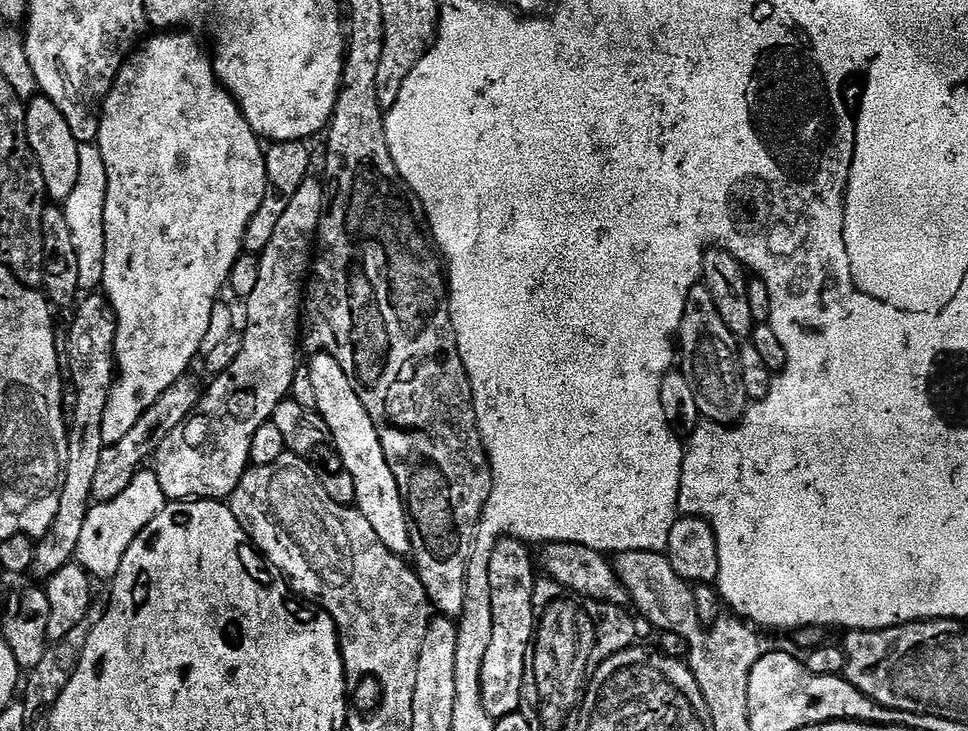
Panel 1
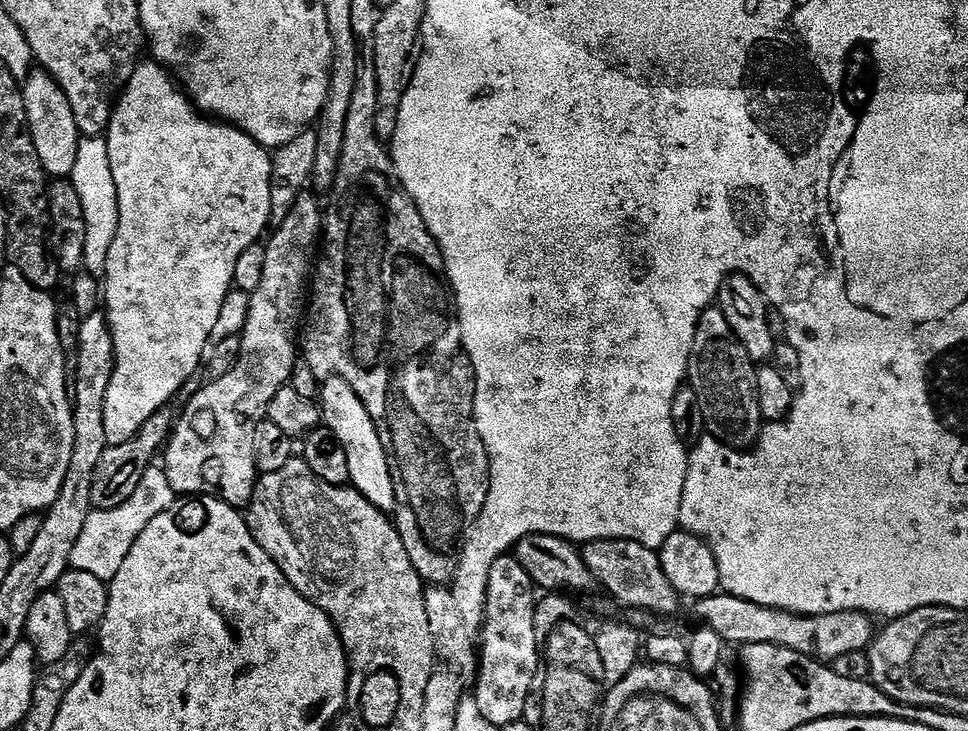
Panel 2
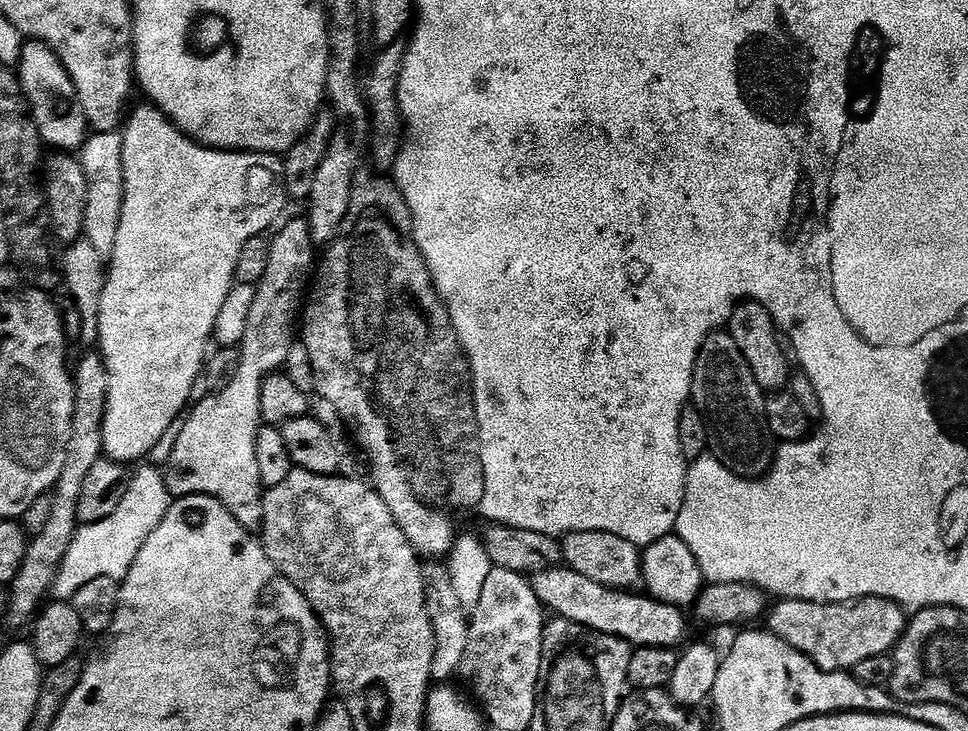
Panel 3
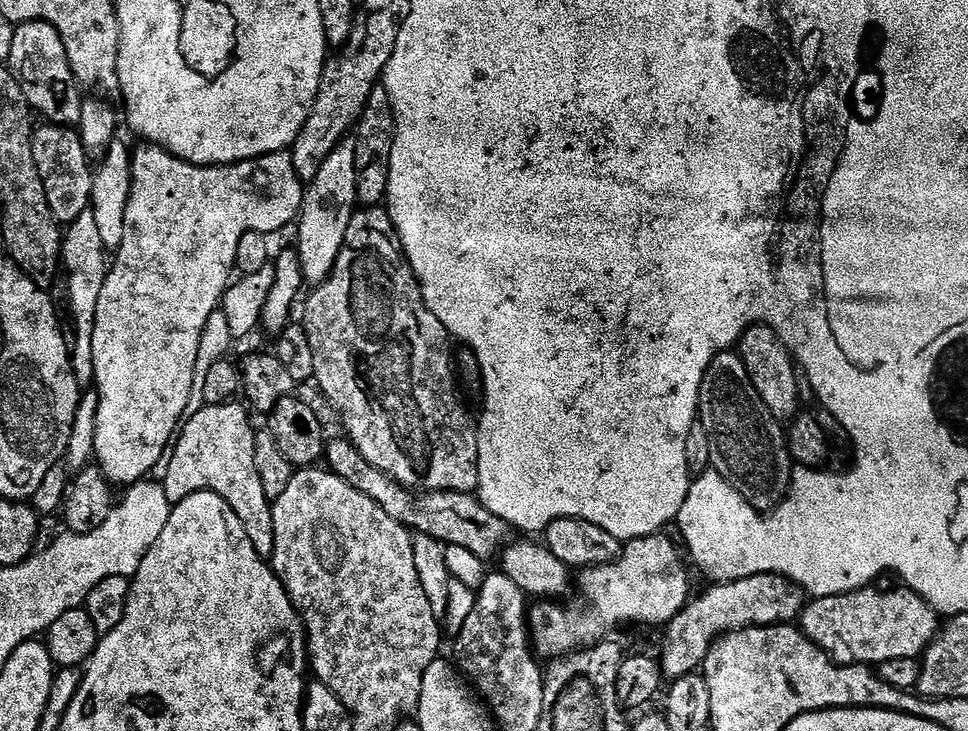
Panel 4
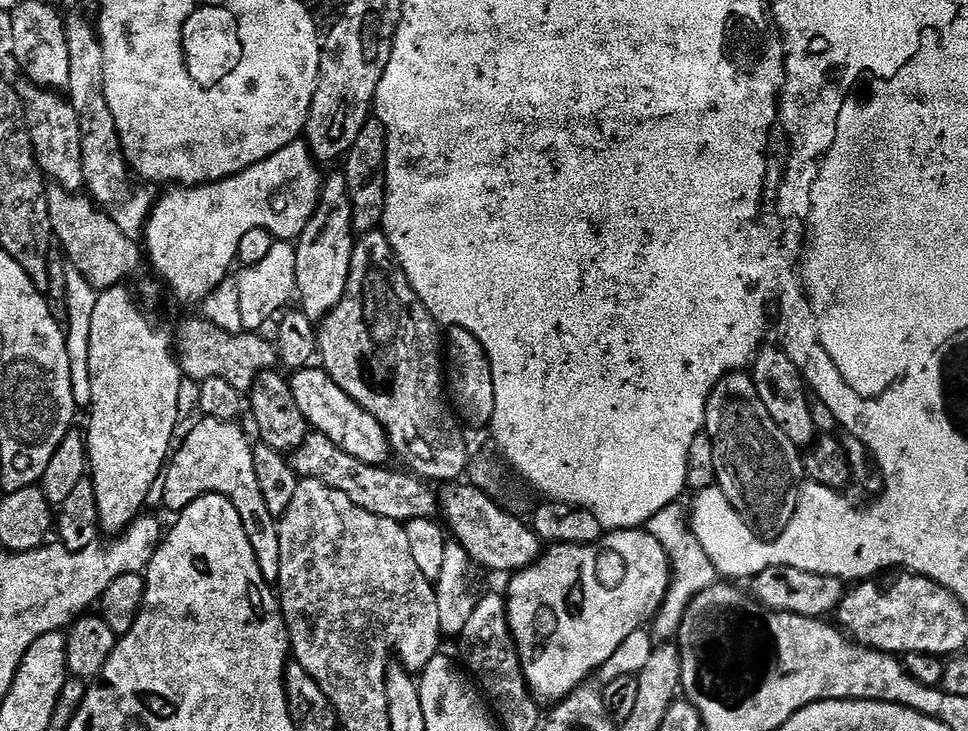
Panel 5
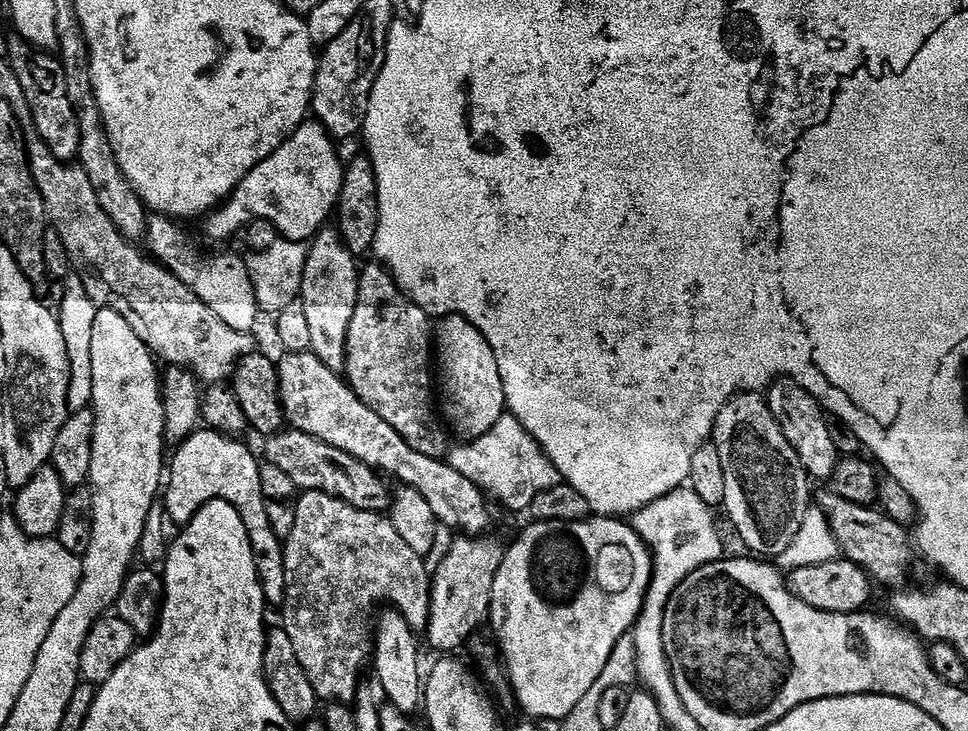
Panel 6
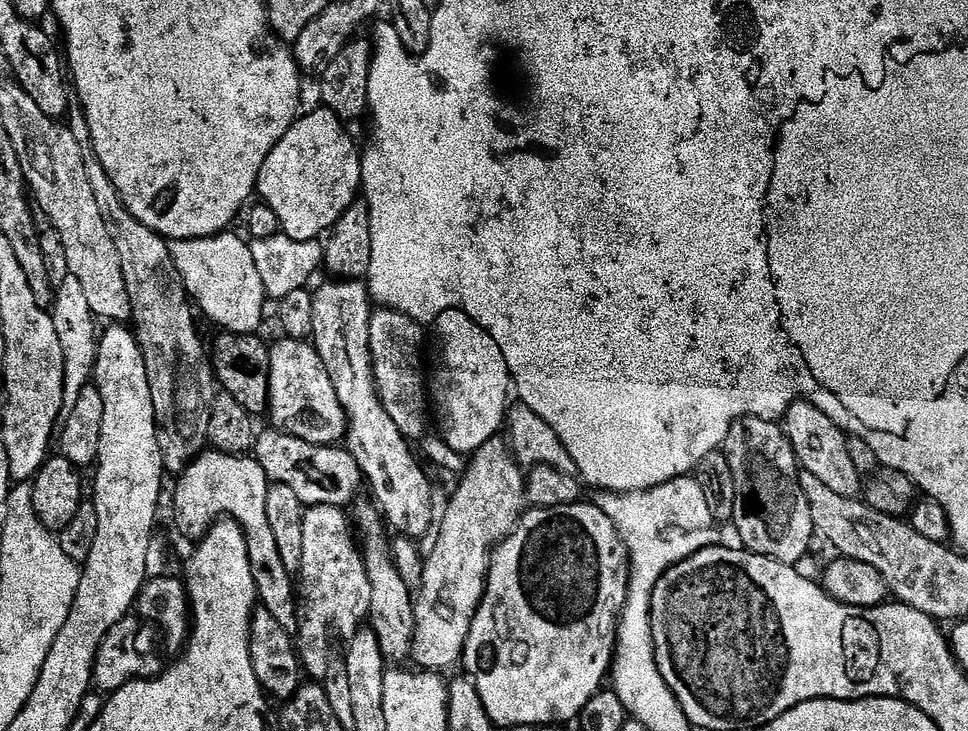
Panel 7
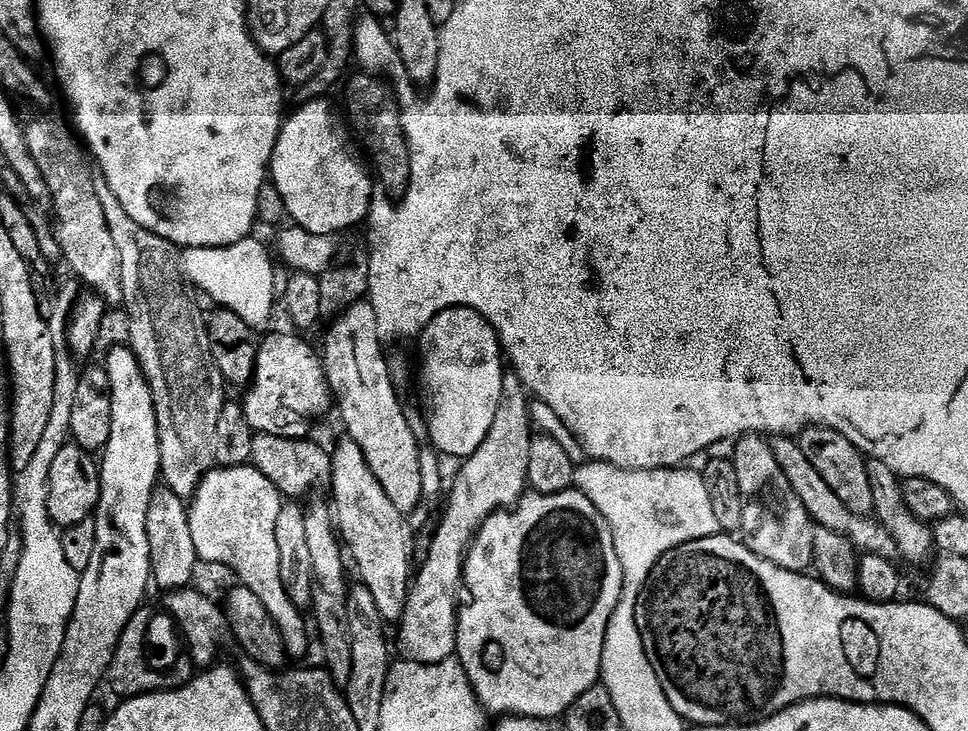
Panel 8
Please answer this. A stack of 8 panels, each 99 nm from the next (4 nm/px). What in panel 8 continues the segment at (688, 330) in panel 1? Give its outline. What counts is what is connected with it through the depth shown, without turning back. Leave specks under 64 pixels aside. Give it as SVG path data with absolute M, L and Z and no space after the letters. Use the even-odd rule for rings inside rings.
M749 434L735 441L736 453L730 456L738 474L738 490L744 505L740 532L742 542L759 560L786 572L804 574L812 568L814 521L802 506L798 494L782 476L782 466L774 458L772 445L763 435Z

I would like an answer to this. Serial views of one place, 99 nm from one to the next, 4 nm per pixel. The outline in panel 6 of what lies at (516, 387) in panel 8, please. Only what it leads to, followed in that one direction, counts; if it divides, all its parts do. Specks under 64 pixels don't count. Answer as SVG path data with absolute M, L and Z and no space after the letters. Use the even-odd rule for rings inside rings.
M461 535L448 548L448 553L434 568L432 576L432 601L430 602L430 618L426 629L428 644L437 648L440 654L455 653L471 641L480 623L489 619L492 610L492 591L494 578L498 574L500 564L504 560L505 545L496 540L487 540L487 535Z

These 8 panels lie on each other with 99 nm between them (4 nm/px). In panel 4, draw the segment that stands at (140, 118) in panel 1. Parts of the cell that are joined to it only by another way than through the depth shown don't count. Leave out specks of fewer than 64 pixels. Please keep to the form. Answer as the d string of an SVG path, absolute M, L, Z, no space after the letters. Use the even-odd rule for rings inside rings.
M140 147L144 148L135 149L131 153L132 193L129 194L129 202L125 208L125 237L120 248L114 252L114 259L108 269L108 277L102 286L102 294L98 294L98 314L94 322L94 338L92 339L94 370L96 371L94 390L100 396L96 433L94 434L94 446L96 447L94 460L105 478L108 479L108 483L113 486L139 484L154 470L154 464L169 451L170 445L189 411L188 403L191 402L192 392L194 396L194 389L198 384L202 334L206 330L206 322L210 322L210 314L214 314L221 307L224 294L230 287L236 266L238 242L242 242L242 234L247 232L273 234L272 232L278 231L279 228L286 227L291 220L293 223L300 215L306 191L305 185L294 170L292 153L288 150L275 152L269 156L260 156L257 160L244 160L240 164L230 164L218 168L197 168L190 162L171 156L165 148Z

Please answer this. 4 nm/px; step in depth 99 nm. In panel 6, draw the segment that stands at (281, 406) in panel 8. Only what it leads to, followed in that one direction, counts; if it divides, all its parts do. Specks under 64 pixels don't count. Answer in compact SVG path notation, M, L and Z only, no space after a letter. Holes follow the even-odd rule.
M312 351L290 352L287 353L287 355L285 355L283 358L285 360L283 361L281 359L278 364L280 369L280 400L284 404L284 415L287 423L291 425L295 431L310 434L314 438L318 438L322 442L326 442L330 446L334 446L338 450L342 450L346 454L350 454L354 459L361 460L361 462L366 466L377 469L381 473L389 474L388 472L390 472L392 475L397 476L397 478L400 479L399 483L401 485L418 490L418 494L422 494L422 498L426 498L426 502L430 502L430 510L434 510L436 519L440 521L441 525L443 525L445 529L457 528L457 533L467 534L470 536L479 536L489 531L487 528L492 524L492 512L490 509L488 509L487 502L484 501L484 498L486 498L485 493L481 491L481 488L478 485L470 481L469 478L466 478L465 475L458 473L457 470L454 470L452 465L448 464L447 459L435 460L426 454L418 454L418 450L414 450L414 446L410 446L406 442L406 438L402 438L402 434L398 434L398 430L394 430L394 426L390 426L390 422L386 422L374 410L370 410L370 406L366 406L361 402L360 399L358 399L358 397L356 397L355 392L348 387L343 375L337 374L334 370L330 370L328 367L326 367L326 365L322 363Z

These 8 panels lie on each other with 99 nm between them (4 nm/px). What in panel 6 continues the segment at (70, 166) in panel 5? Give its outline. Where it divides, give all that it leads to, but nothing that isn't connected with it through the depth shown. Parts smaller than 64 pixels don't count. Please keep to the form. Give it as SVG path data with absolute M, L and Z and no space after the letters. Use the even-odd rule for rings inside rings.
M8 36L8 54L6 57L14 74L18 74L18 82L22 82L22 91L26 94L26 102L30 102L30 114L34 118L34 126L50 146L50 152L59 160L75 161L80 155L80 127L76 117L76 104L70 102L66 74L59 59L51 51L35 48L21 36Z

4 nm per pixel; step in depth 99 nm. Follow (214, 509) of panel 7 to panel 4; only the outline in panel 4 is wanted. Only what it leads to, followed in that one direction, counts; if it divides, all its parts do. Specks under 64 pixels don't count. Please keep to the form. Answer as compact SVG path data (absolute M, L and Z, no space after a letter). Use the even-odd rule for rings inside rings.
M229 402L200 406L196 413L193 411L183 421L170 452L170 470L167 471L163 482L164 493L173 506L181 504L186 497L195 492L218 494L228 503L230 510L234 510L234 514L238 514L238 522L242 522L242 526L246 530L246 538L250 538L250 542L254 542L254 550L258 550L258 554L265 562L268 562L271 561L274 554L272 501L266 498L266 490L262 490L262 478L258 478L258 469L254 466L257 429L252 428L251 422L248 421L249 409L243 403L241 404L240 402Z

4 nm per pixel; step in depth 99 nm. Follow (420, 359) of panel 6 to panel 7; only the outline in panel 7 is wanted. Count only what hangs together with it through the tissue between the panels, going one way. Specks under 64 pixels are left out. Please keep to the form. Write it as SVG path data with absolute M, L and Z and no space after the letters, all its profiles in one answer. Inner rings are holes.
M377 307L370 318L370 354L376 393L380 395L386 414L394 420L394 426L398 426L400 433L412 442L419 441L428 432L428 420L430 424L426 372L424 376L423 330L420 322L388 307Z

